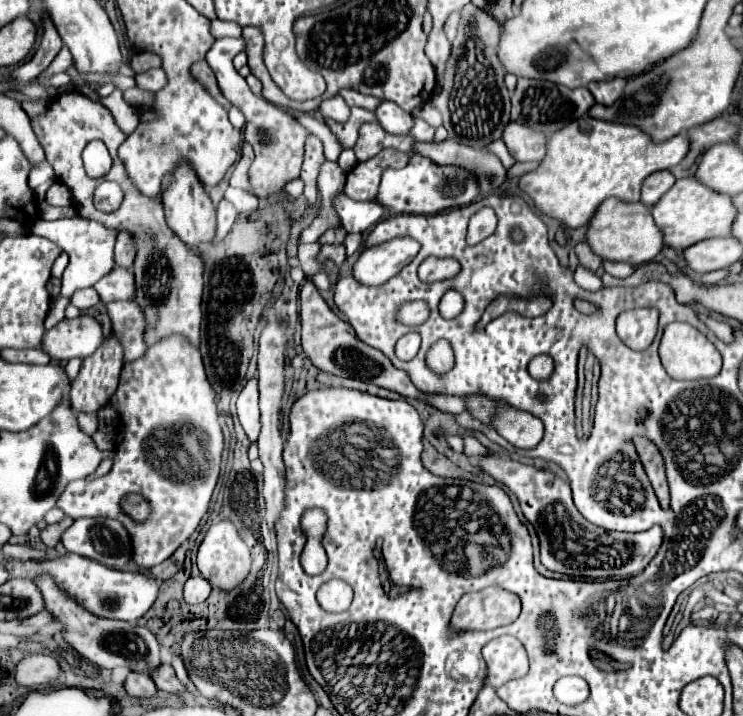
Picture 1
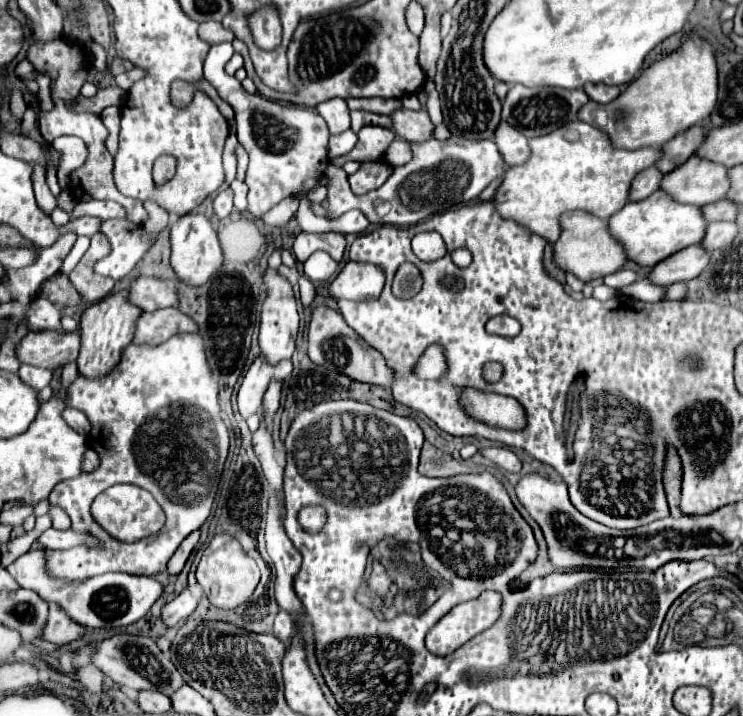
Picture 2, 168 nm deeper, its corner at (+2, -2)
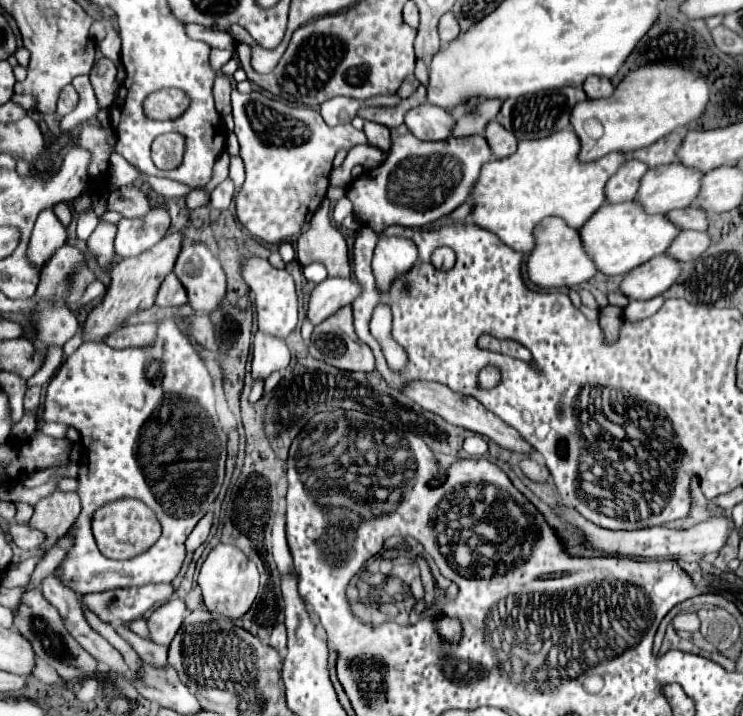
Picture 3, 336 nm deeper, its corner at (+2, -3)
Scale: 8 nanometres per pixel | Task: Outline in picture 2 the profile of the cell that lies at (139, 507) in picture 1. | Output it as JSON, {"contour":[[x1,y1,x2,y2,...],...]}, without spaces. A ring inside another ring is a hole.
{"contour":[[113,485,113,487,109,487,107,491,103,491,93,501,91,513,103,529,107,529,113,537,127,541,127,543,157,533,165,523,165,513,161,511,155,497,149,491,135,487,135,485]]}

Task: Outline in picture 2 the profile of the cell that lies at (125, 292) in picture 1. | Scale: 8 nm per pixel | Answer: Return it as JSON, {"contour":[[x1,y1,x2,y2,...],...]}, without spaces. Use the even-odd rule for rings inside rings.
{"contour":[[139,275,129,283,129,301,143,311,155,311,175,305,177,289,165,281,159,281,157,277]]}

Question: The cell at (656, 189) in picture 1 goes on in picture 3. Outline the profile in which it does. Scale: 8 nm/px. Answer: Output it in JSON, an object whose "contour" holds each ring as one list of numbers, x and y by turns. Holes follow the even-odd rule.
{"contour":[[633,156,625,160,625,164,607,180,605,184,605,202,629,202,637,192,639,178,647,172,647,164,641,164]]}

